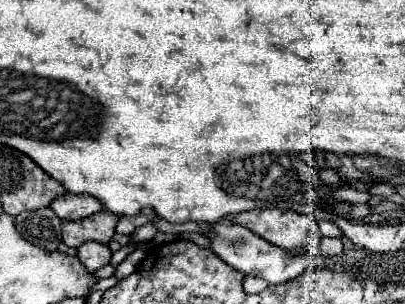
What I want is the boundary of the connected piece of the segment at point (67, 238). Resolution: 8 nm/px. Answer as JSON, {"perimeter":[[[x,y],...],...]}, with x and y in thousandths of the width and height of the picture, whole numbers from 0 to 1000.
{"perimeter":[[[262,688],[198,727],[153,727],[153,793],[183,819],[193,819],[212,793],[272,799],[286,734],[291,734],[291,707]]]}

